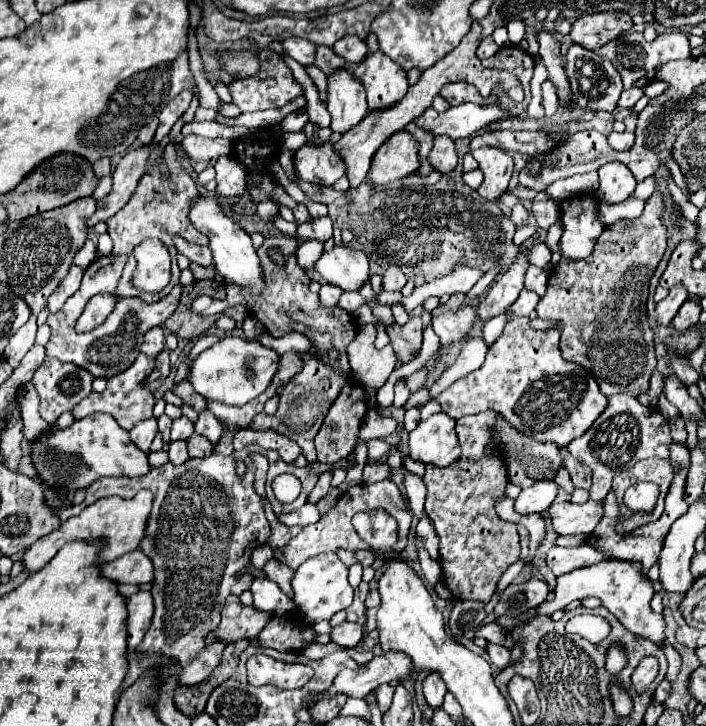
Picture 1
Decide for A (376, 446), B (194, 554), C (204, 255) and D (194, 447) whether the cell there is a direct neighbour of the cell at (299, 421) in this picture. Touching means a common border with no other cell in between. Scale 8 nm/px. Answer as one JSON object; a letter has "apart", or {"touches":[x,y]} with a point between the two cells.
{"A":"apart","B":{"touches":[297,372]},"C":"apart","D":"apart"}

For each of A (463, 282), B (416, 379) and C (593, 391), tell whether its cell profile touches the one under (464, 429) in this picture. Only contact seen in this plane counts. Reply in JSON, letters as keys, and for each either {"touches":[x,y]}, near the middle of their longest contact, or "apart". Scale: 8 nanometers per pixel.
{"A":"apart","B":"apart","C":{"touches":[479,412]}}

